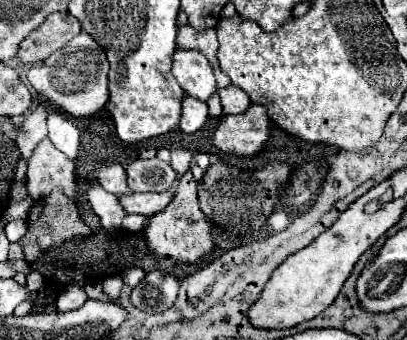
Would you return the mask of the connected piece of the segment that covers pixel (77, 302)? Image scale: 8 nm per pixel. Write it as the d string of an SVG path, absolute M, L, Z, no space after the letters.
M67 285L59 291L55 307L57 307L57 311L73 311L73 309L79 309L85 301L87 301L87 295L85 295L83 287Z

